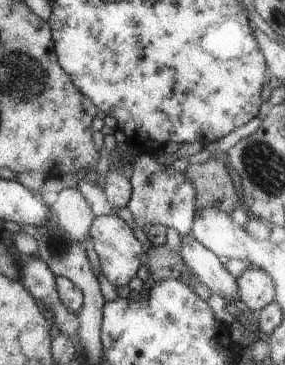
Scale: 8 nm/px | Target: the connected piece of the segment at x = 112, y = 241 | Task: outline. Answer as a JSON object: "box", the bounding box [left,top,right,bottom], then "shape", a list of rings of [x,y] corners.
{"box":[89,213,145,287],"shape":[[[115,213],[101,217],[95,216],[89,228],[89,236],[92,237],[94,248],[99,256],[102,274],[115,287],[127,286],[137,276],[138,269],[145,256],[145,250],[134,235],[131,226]]]}

